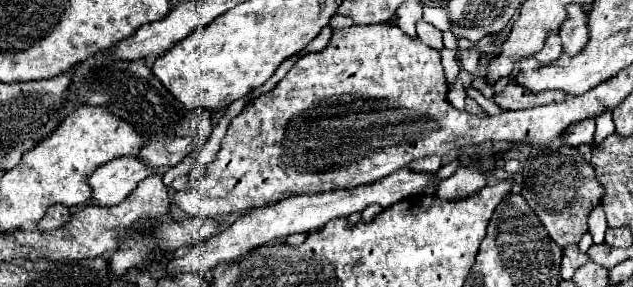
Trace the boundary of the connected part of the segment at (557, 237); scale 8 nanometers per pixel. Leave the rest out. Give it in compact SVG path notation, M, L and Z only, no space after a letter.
M553 142L549 146L531 148L527 160L523 162L521 176L521 194L543 222L553 242L563 248L567 244L577 244L587 232L587 214L591 212L591 206L599 204L603 196L599 182L595 182L591 164L587 164L575 148L563 142Z

